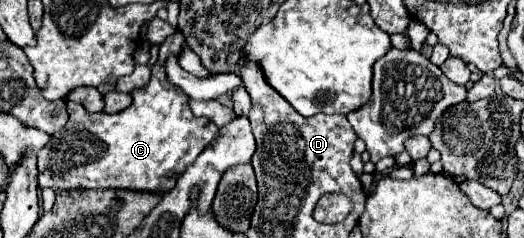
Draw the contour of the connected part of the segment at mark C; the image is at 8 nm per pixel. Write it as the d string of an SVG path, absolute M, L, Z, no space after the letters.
M175 32L159 48L159 60L151 68L151 80L145 88L131 92L131 106L123 112L89 114L81 104L67 102L69 122L65 128L39 150L37 180L39 188L59 190L97 190L97 188L129 188L137 192L167 194L175 186L175 178L211 144L219 128L209 118L195 118L187 106L189 96L167 82L167 54L179 54L183 34Z

